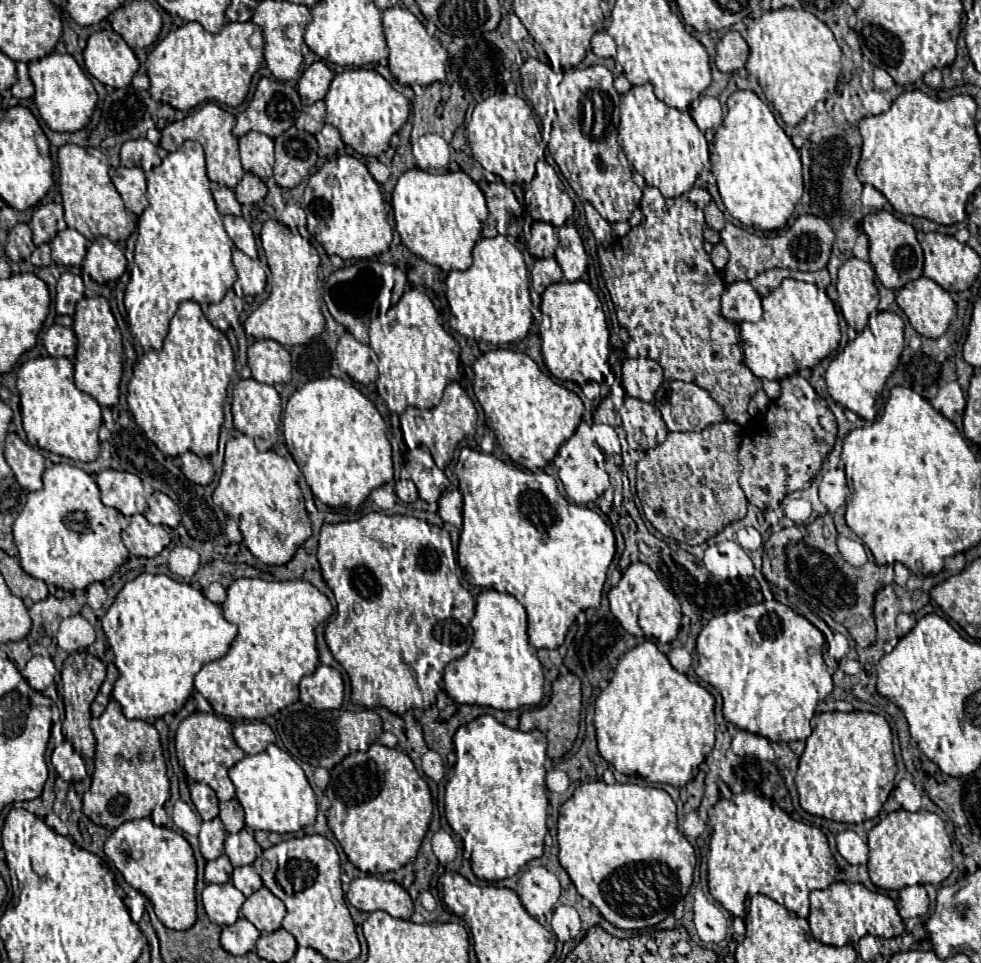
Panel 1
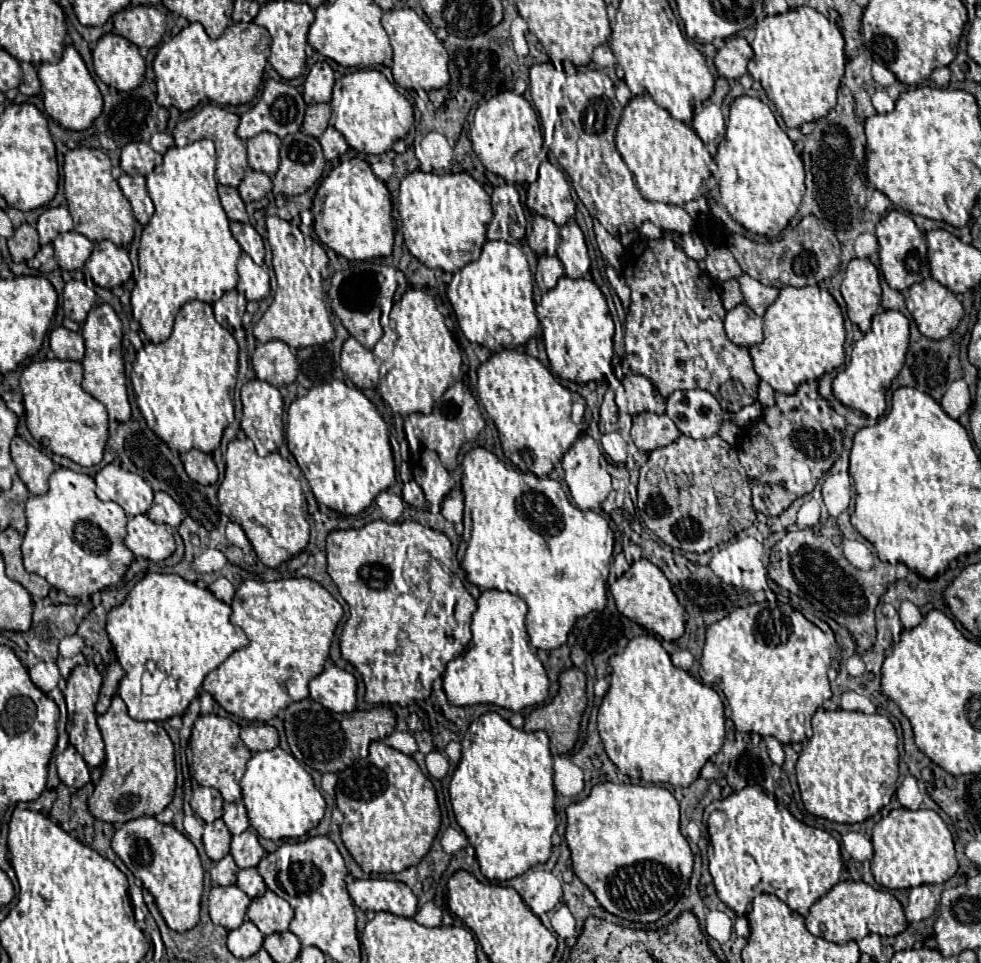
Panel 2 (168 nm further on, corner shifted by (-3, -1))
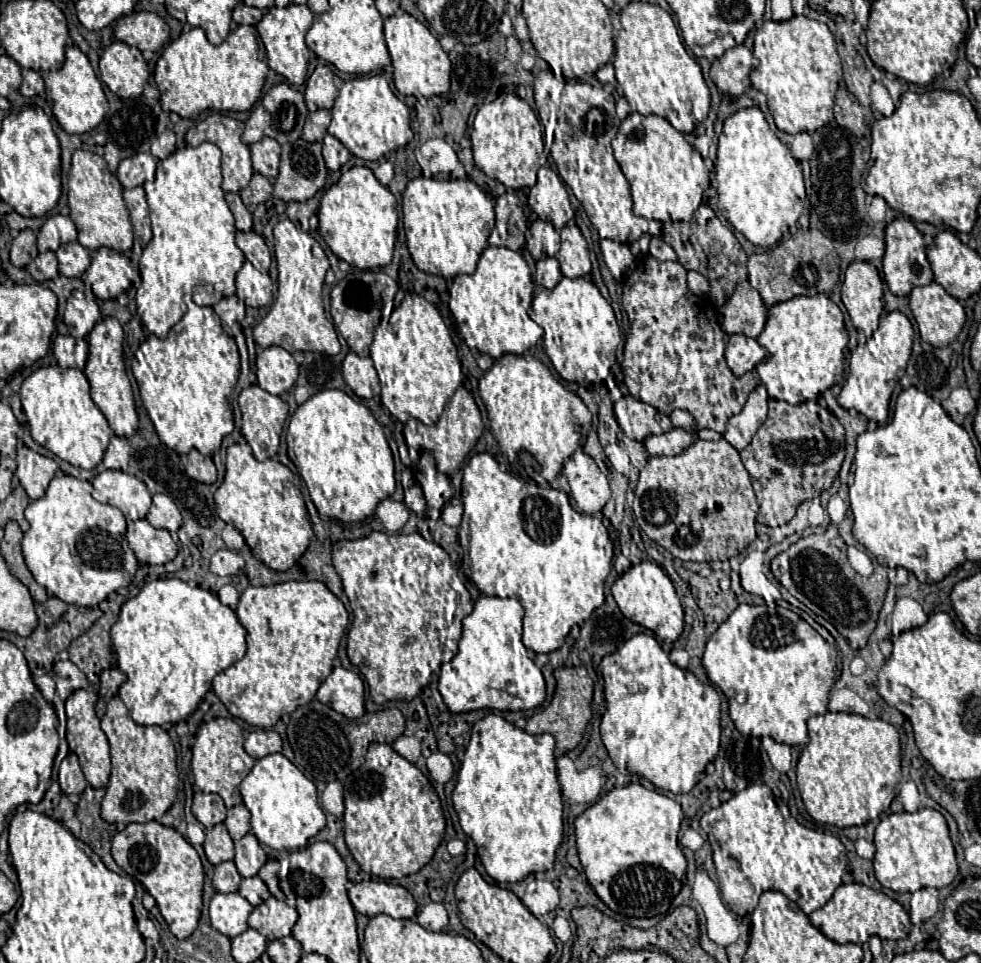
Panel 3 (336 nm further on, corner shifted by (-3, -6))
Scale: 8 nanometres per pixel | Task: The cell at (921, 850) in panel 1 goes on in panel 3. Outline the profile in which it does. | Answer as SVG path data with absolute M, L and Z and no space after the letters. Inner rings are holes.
M921 809L917 813L891 813L881 819L875 829L875 877L877 881L897 893L915 893L923 887L947 887L957 875L955 849L949 837L945 817L935 809Z

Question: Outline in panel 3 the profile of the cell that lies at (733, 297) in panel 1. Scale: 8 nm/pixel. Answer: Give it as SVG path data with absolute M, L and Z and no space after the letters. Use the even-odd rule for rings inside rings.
M729 337L727 349L725 349L725 359L735 377L743 377L745 373L751 373L763 359L767 357L765 349L751 339L751 337Z

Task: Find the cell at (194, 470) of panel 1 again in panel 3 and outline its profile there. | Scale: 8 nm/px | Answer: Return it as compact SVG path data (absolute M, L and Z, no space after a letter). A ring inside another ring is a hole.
M197 449L189 451L187 455L187 473L189 477L201 483L213 483L217 479L217 469L213 465L213 459L207 455L201 455Z

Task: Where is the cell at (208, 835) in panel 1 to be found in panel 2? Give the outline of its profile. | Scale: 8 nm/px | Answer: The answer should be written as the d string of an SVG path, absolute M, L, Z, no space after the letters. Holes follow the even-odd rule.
M221 818L211 824L205 824L203 844L205 844L205 852L211 860L221 860L223 856L227 856L229 842L231 842L231 832L227 830L227 826Z

